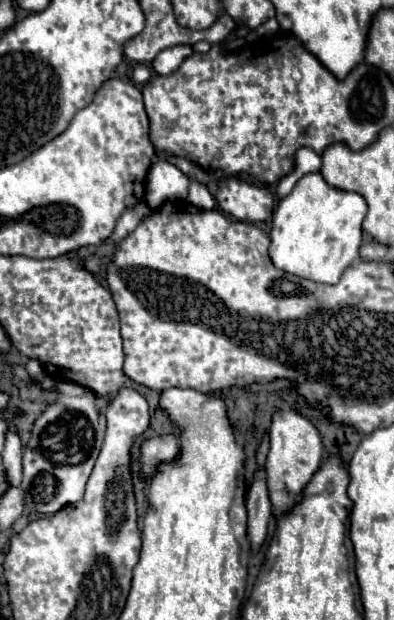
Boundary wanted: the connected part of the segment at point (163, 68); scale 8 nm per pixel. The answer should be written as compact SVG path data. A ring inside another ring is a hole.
M174 45L174 47L168 47L164 51L160 51L156 55L156 59L152 61L152 69L158 73L158 75L170 75L172 71L176 71L180 67L180 63L192 55L192 47L190 45Z

